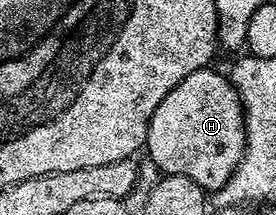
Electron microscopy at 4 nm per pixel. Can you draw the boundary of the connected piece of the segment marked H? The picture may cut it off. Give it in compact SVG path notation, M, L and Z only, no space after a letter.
M209 66L202 70L194 70L154 110L148 127L148 143L146 145L147 159L156 165L161 173L169 176L181 176L190 178L190 182L198 182L205 193L214 194L234 174L237 166L244 157L244 145L246 143L246 117L244 114L244 101L240 99L240 93L232 85L231 79L220 72L215 72L215 67Z

